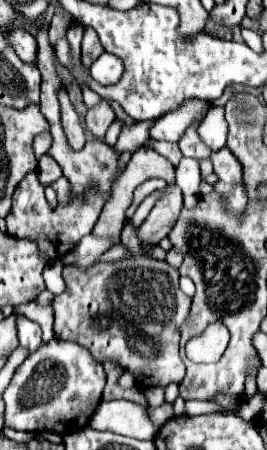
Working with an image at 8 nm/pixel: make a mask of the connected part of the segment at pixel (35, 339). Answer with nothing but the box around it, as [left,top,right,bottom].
[17,316,43,352]

